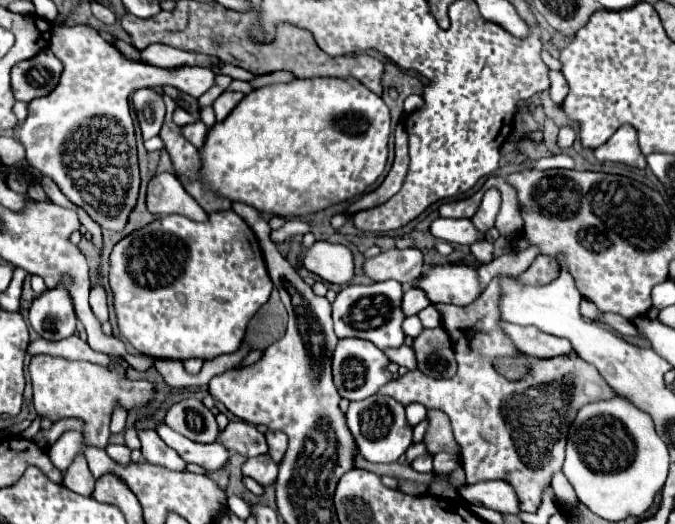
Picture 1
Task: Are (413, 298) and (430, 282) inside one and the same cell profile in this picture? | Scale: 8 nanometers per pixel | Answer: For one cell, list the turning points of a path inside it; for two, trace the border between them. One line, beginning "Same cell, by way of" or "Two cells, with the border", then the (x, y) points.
Two cells, with the border (408, 287), (424, 290), (424, 293), (427, 295), (428, 301), (430, 301), (431, 304)

